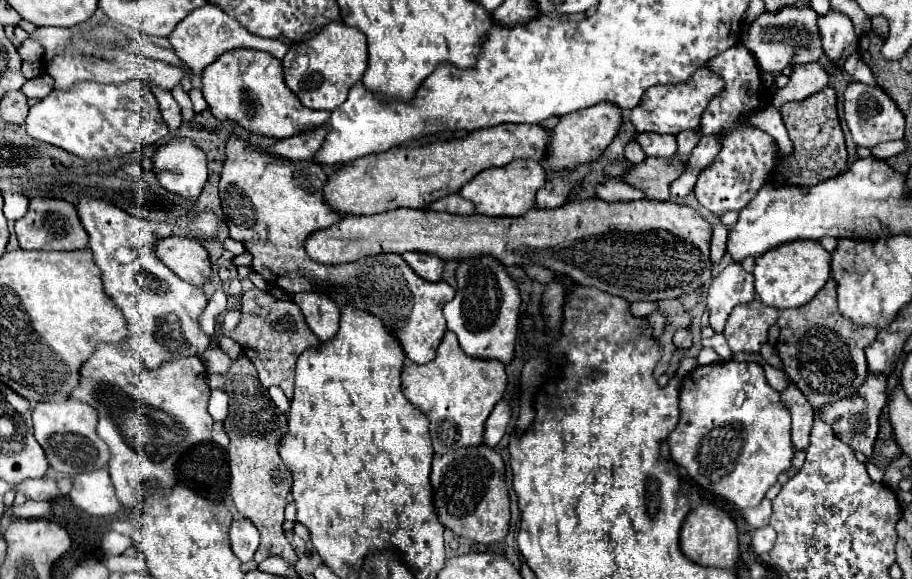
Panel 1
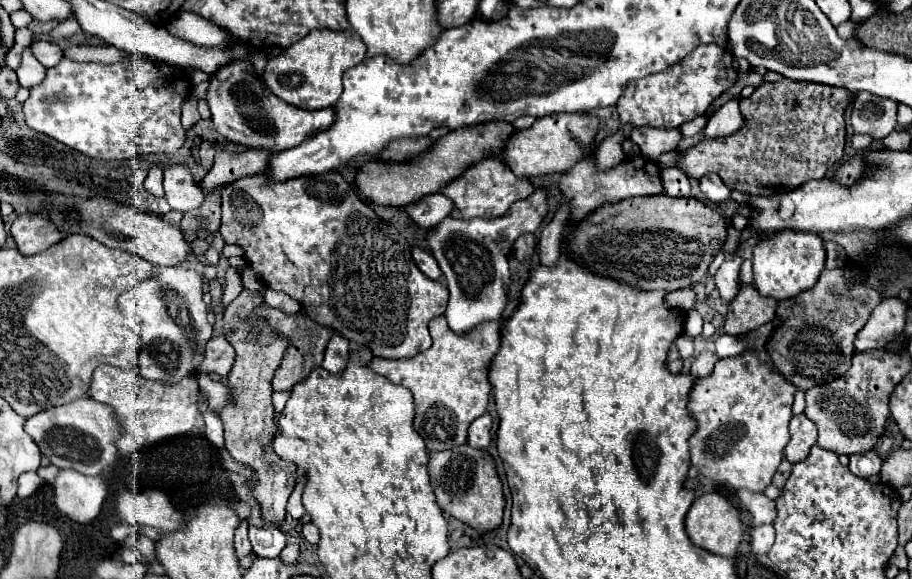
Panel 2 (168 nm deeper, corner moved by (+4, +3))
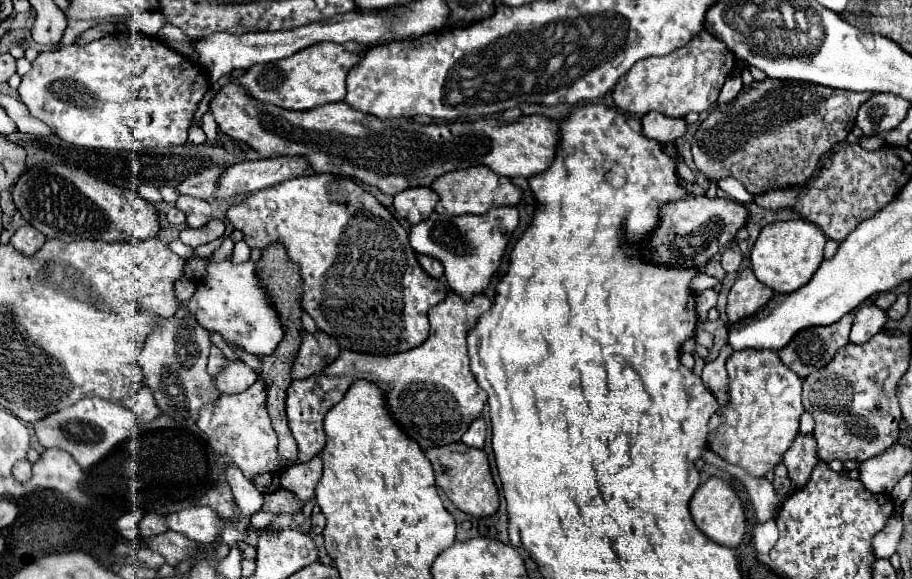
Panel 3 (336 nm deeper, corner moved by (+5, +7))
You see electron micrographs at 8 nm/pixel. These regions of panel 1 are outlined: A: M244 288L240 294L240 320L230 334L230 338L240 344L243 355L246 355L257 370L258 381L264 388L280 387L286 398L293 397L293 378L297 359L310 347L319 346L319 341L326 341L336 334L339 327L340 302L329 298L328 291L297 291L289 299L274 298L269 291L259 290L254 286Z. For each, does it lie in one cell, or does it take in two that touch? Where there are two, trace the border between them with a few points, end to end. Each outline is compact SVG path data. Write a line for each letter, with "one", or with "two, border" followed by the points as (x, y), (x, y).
A: two, border (289, 298), (299, 305), (307, 326), (319, 340)

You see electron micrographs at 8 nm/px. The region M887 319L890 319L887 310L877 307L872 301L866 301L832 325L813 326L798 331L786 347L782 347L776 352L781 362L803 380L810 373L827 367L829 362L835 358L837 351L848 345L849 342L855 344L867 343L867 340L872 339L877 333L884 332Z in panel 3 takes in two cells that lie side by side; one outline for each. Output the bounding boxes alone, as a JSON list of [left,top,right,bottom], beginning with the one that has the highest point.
[[850,301,890,344],[776,310,856,380]]

